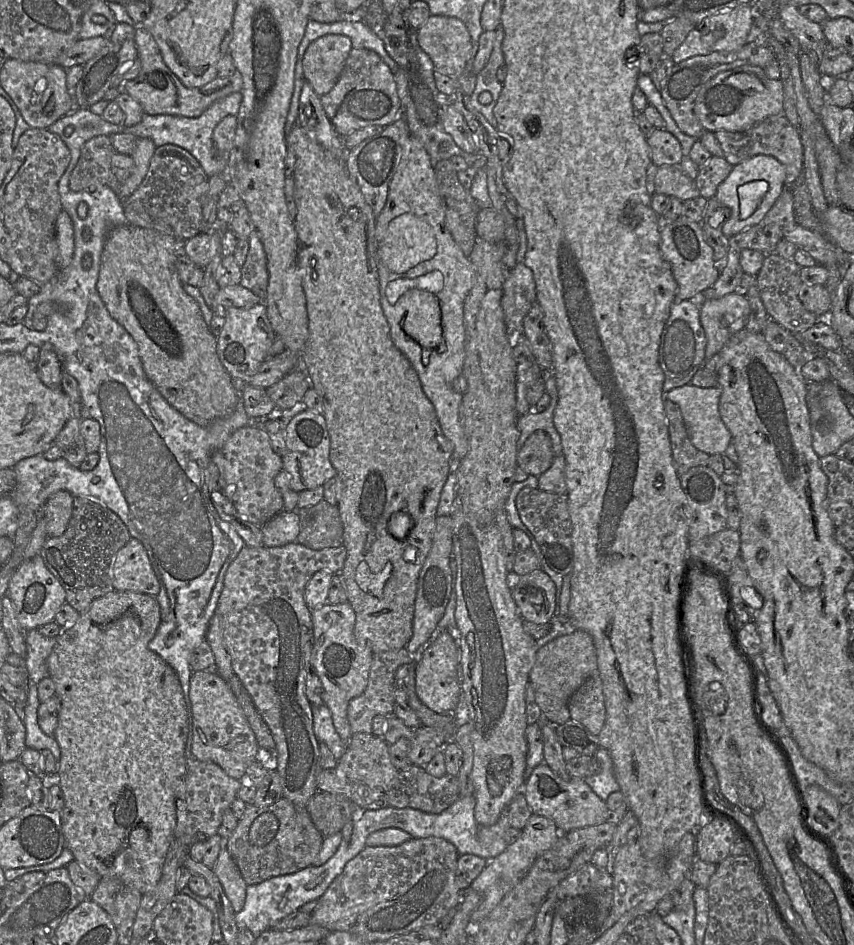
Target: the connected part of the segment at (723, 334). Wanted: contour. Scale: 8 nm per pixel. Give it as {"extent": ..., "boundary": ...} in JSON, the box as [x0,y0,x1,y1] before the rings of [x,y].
{"extent":[700,293,749,361],"boundary":[[[739,293],[701,301],[700,322],[707,338],[705,361],[718,354],[733,335],[745,328],[749,315],[749,301]]]}

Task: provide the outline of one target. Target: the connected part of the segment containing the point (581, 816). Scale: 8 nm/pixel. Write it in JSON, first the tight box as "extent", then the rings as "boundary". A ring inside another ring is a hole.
{"extent":[523,762,607,834],"boundary":[[[545,762],[533,769],[523,785],[523,794],[532,813],[552,820],[561,834],[607,821],[606,801],[583,779],[562,779]]]}

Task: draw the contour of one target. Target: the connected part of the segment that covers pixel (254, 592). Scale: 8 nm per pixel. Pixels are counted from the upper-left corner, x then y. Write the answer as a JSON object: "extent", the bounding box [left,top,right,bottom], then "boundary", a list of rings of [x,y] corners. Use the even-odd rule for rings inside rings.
{"extent":[216,542,347,807],"boundary":[[[297,542],[289,543],[284,546],[277,547],[248,547],[244,546],[237,557],[229,565],[225,577],[221,594],[219,596],[216,612],[221,617],[221,627],[223,631],[223,640],[226,650],[230,656],[231,666],[239,678],[242,686],[249,694],[255,708],[261,715],[262,719],[269,728],[275,741],[275,754],[273,755],[273,763],[271,768],[275,769],[280,778],[282,785],[283,797],[290,800],[296,806],[306,807],[309,799],[318,792],[316,785],[316,777],[322,770],[319,759],[319,742],[313,730],[312,705],[306,696],[306,678],[305,678],[305,660],[307,654],[310,654],[311,644],[313,645],[313,626],[312,626],[312,610],[307,606],[304,599],[304,589],[309,579],[318,571],[328,571],[333,575],[339,574],[344,566],[347,557],[347,551],[342,545],[337,548],[326,548],[322,550],[312,550]]]}

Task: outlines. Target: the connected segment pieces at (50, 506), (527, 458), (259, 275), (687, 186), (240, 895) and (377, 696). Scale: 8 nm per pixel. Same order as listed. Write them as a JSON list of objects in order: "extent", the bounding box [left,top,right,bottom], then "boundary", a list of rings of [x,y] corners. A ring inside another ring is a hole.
[{"extent":[41,490,73,538],"boundary":[[[65,490],[52,494],[41,509],[49,538],[61,536],[67,529],[73,511],[73,496]]]},{"extent":[517,431,554,476],"boundary":[[[543,431],[534,432],[518,450],[517,465],[531,476],[540,476],[553,463],[554,452],[550,437]]]},{"extent":[240,232,268,302],"boundary":[[[257,232],[248,238],[248,253],[241,266],[240,285],[251,290],[261,302],[264,301],[268,285],[267,259],[263,244]]]},{"extent":[649,166,700,201],"boundary":[[[676,166],[657,167],[650,173],[649,189],[651,194],[665,194],[682,201],[700,196],[695,181]]]},{"extent":[213,841,247,912],"boundary":[[[225,841],[220,848],[213,872],[221,883],[234,912],[240,912],[245,904],[247,884],[230,856]]]},{"extent":[347,647,414,734],"boundary":[[[406,647],[401,649],[374,654],[370,668],[368,685],[365,691],[350,700],[347,708],[347,717],[352,734],[372,733],[372,720],[379,715],[391,716],[394,712],[394,677],[397,668],[401,665],[414,663],[414,655]]]}]

